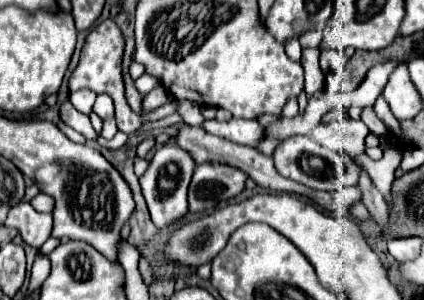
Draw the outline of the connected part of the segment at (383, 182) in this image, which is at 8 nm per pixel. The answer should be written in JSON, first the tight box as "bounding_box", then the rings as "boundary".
{"bounding_box":[362,148,402,204],"boundary":[[[396,148],[384,150],[384,158],[382,158],[382,160],[372,160],[372,158],[368,158],[366,154],[364,154],[364,158],[362,158],[364,170],[368,172],[372,184],[384,194],[384,198],[386,198],[388,204],[390,204],[388,194],[390,194],[390,186],[392,186],[392,180],[394,180],[394,170],[398,168],[400,160],[402,160],[402,156],[398,154]]]}

